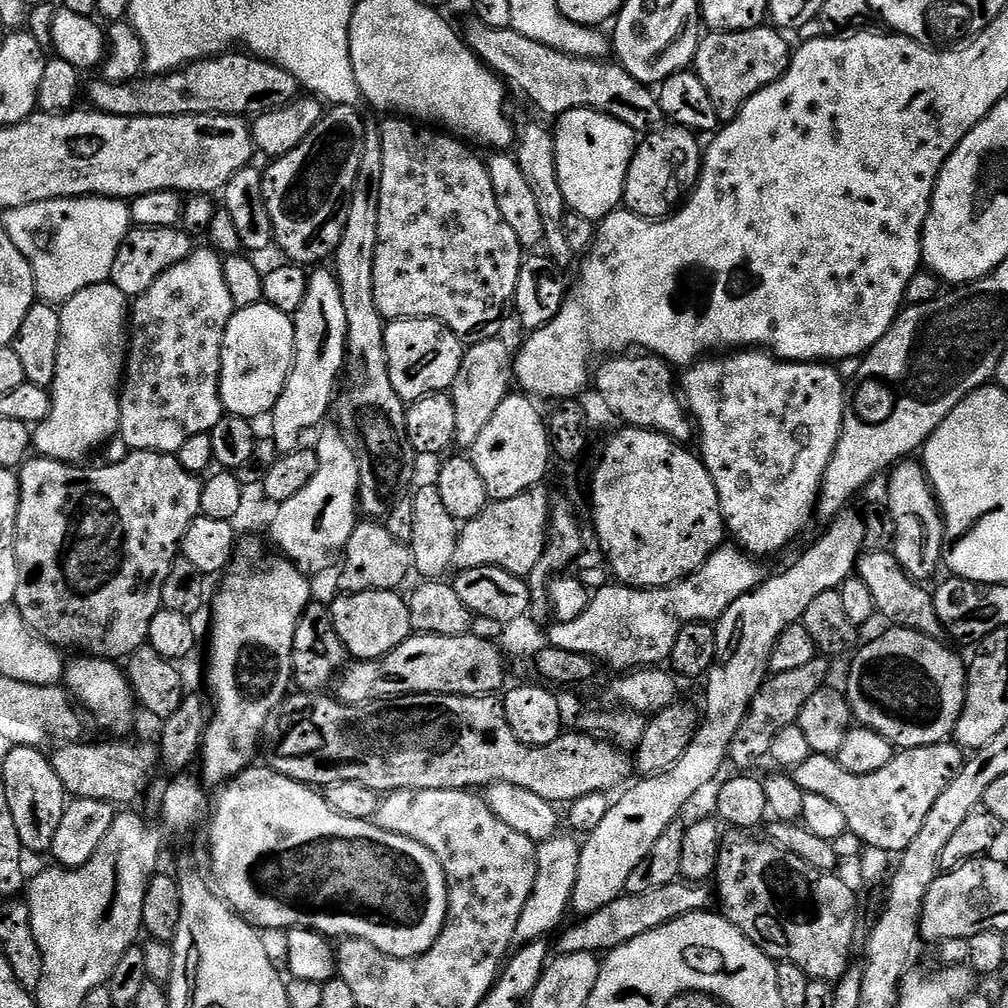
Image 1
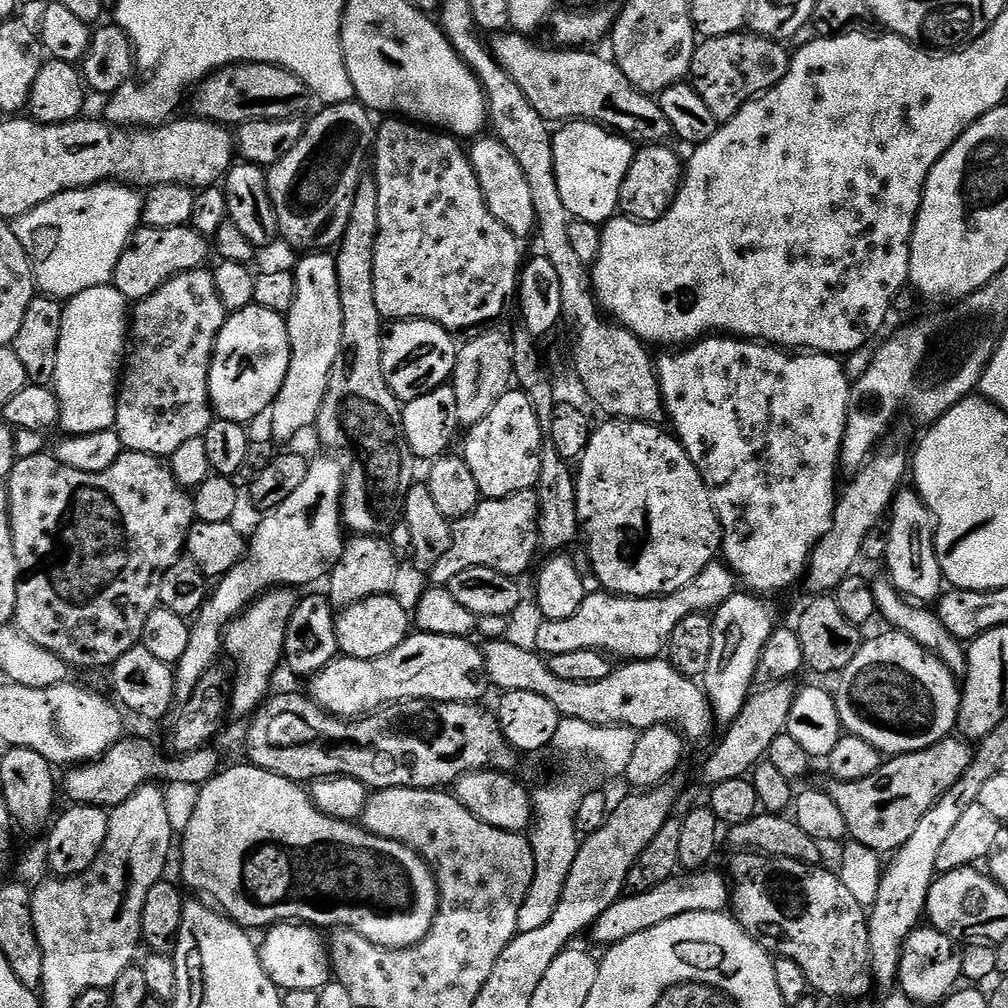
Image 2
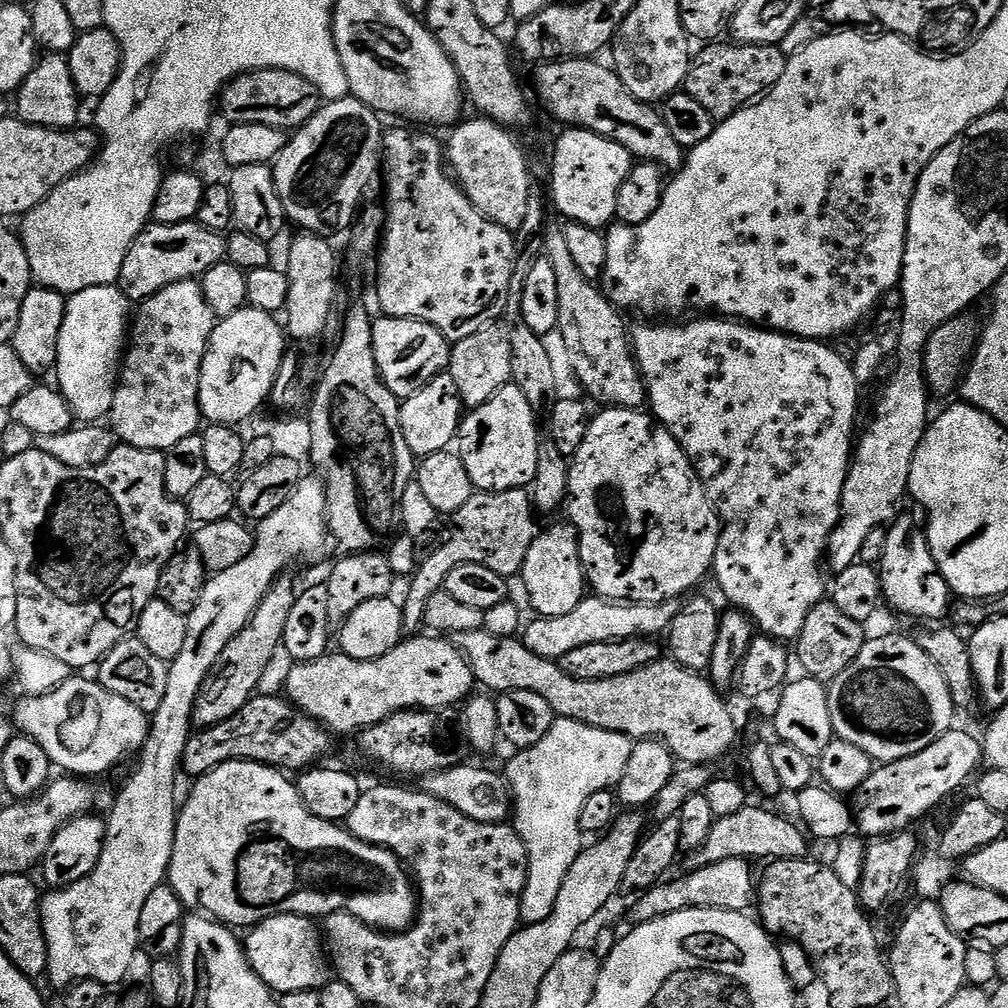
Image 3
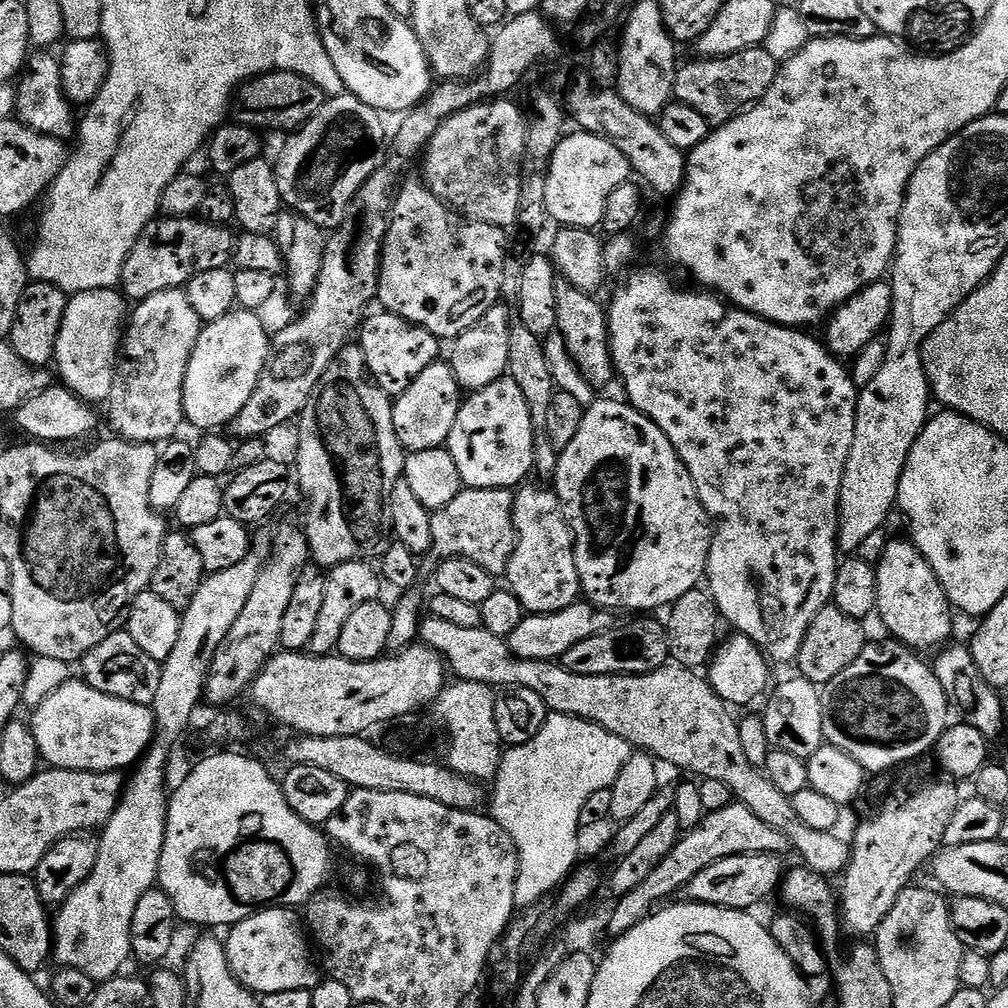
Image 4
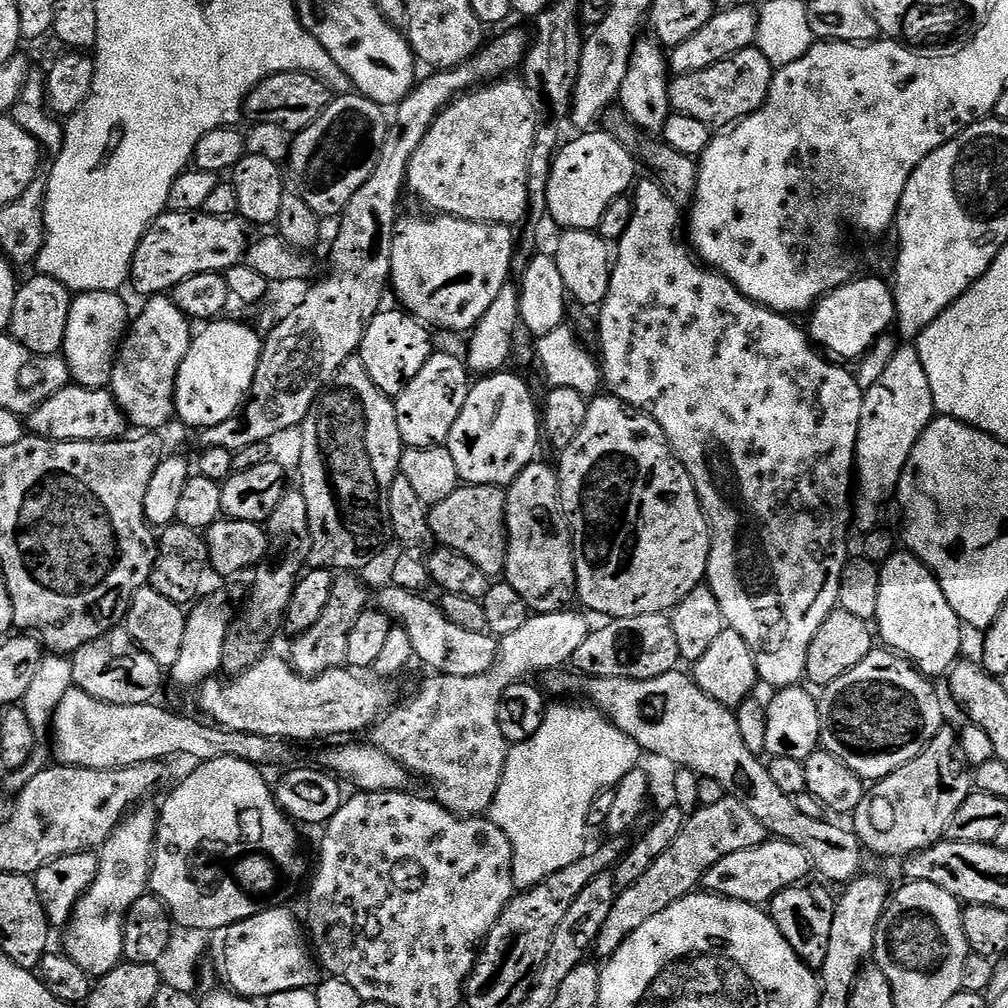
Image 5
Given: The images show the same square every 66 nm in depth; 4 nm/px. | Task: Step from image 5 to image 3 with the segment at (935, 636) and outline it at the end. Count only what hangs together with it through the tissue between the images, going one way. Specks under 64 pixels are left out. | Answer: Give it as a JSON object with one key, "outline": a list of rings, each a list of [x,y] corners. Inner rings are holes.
{"outline":[[[902,516],[888,528],[886,550],[882,550],[878,565],[884,600],[887,607],[889,604],[904,616],[913,616],[916,620],[940,620],[950,612],[948,583],[934,562],[927,531],[921,525],[920,528],[916,525],[914,517]]]}

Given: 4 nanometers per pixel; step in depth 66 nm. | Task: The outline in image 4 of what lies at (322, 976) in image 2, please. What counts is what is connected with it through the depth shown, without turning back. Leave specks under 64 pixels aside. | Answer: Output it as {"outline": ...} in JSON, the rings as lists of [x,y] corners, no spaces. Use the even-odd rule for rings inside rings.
{"outline":[[[268,906],[229,929],[228,940],[225,939],[224,942],[228,965],[240,984],[249,992],[263,996],[266,993],[281,993],[285,990],[312,991],[320,984],[322,970],[307,936],[303,919],[298,915],[300,914],[295,909]]]}

